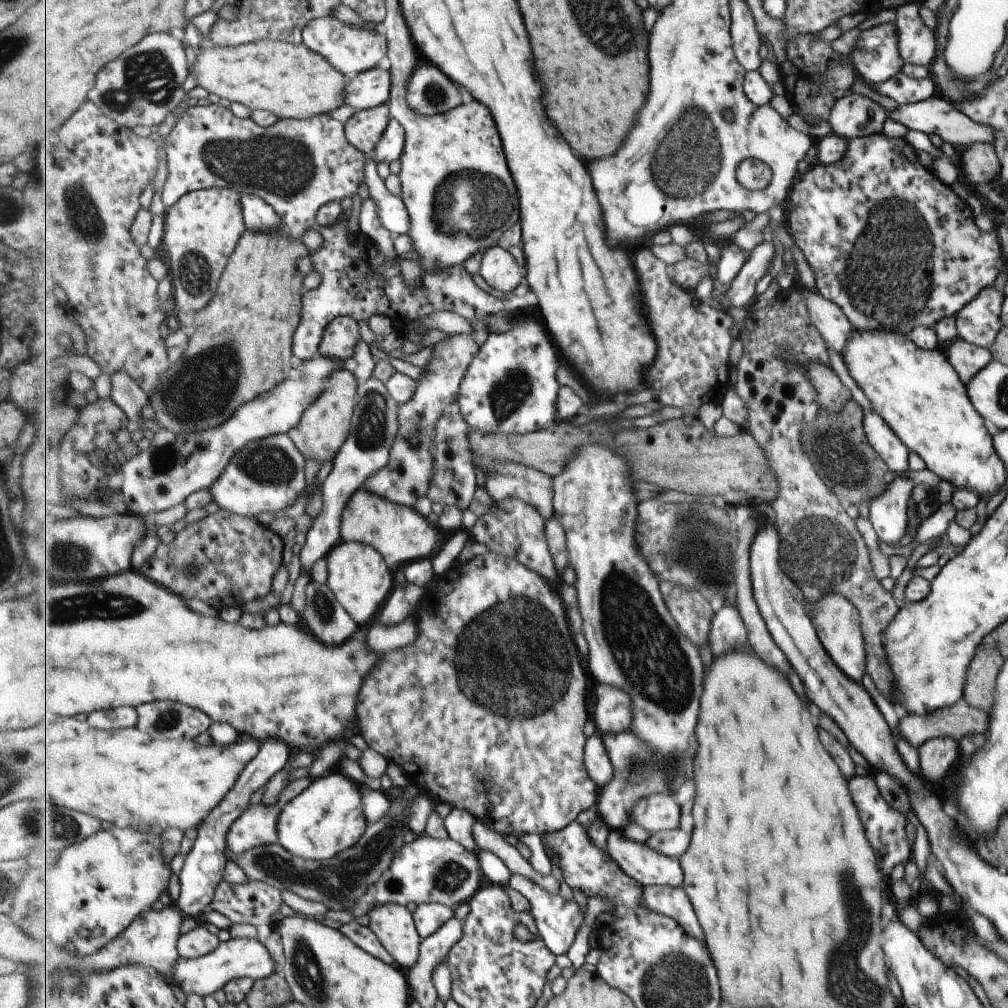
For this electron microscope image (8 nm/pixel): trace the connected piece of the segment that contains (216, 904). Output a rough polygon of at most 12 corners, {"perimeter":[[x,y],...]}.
{"perimeter":[[222,881],[209,908],[232,924],[273,927],[283,906],[270,883]]}

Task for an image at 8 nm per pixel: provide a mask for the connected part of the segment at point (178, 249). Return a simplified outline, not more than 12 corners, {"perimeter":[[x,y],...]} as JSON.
{"perimeter":[[185,194],[164,219],[174,301],[195,317],[247,232],[242,196]]}

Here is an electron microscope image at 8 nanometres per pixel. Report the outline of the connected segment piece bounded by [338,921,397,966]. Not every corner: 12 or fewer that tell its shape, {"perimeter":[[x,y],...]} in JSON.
{"perimeter":[[354,921],[338,929],[355,944],[397,966],[395,957],[371,930]]}

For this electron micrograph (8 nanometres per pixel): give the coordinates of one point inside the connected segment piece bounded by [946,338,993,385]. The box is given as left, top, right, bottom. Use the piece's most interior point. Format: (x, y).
(967, 359)

